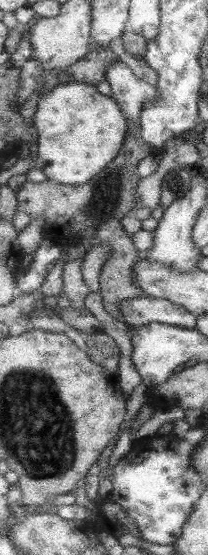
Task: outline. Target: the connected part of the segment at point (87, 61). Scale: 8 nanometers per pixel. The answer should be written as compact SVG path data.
M96 42L89 43L89 46L91 48L88 55L84 55L79 62L69 65L66 71L74 82L95 85L100 81L106 81L108 67L118 59L108 46Z

